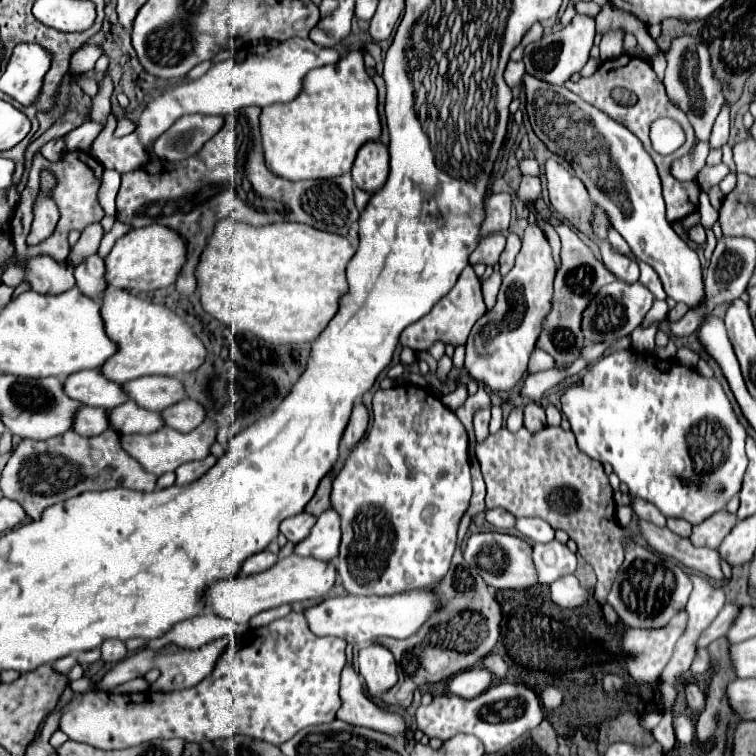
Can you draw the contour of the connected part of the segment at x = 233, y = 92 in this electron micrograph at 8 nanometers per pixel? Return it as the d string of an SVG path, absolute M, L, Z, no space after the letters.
M292 37L264 53L248 55L242 61L228 59L228 61L212 63L212 67L202 77L182 83L174 89L168 89L160 97L152 99L144 107L140 119L136 121L134 131L140 139L140 143L144 147L150 147L154 143L154 139L158 135L162 135L166 129L170 129L170 125L174 125L174 121L182 115L202 113L202 115L222 115L224 117L224 115L230 115L248 105L266 107L266 105L274 105L274 103L288 103L300 93L302 79L310 69L336 63L338 59L340 59L340 55L336 49L320 47L320 45L312 43L310 39Z

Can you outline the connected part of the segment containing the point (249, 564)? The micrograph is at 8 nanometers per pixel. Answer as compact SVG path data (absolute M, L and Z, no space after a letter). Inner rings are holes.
M268 549L266 551L260 551L256 555L250 555L242 567L240 567L240 575L254 575L256 571L266 571L268 567L272 567L276 563L276 555L270 553Z

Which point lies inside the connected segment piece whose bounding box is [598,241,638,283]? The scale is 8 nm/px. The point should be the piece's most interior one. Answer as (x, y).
(622, 267)

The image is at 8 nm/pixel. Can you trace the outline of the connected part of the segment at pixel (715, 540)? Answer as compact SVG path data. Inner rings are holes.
M718 511L712 517L708 517L704 523L694 525L694 531L690 535L690 541L696 547L710 547L710 549L718 549L718 545L722 543L722 539L732 531L732 527L736 525L736 515L728 513L728 511Z

